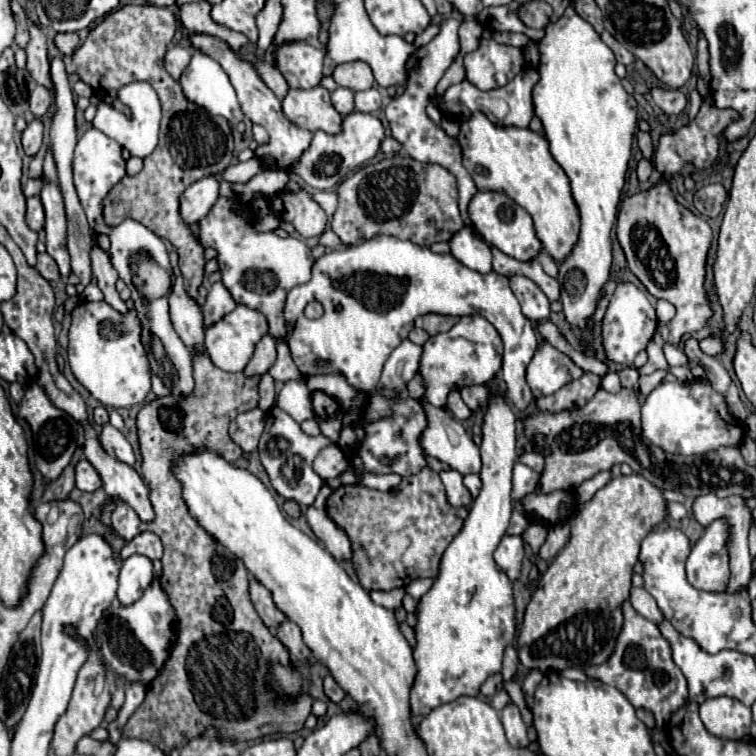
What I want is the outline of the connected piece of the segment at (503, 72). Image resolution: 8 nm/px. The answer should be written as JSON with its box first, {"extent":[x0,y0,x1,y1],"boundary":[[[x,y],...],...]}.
{"extent":[465,39,523,91],"boundary":[[[483,39],[475,53],[465,55],[465,79],[481,91],[507,85],[523,67],[523,53],[515,47]]]}

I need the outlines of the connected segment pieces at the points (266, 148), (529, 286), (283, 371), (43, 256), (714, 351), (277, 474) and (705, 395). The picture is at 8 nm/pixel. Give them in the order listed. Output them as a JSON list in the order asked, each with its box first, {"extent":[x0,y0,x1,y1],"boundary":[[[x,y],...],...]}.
[{"extent":[189,33,313,169],"boundary":[[[191,33],[189,35],[189,41],[195,49],[199,49],[201,53],[207,53],[211,59],[215,59],[223,71],[229,75],[231,79],[231,85],[235,87],[237,91],[237,99],[239,99],[239,105],[241,105],[241,111],[247,119],[251,119],[251,123],[257,123],[261,127],[267,129],[269,133],[269,143],[267,145],[261,145],[257,147],[255,155],[271,169],[289,169],[299,157],[301,153],[309,147],[311,143],[311,137],[313,133],[311,131],[303,131],[299,127],[295,127],[291,121],[287,121],[287,117],[283,115],[281,111],[281,105],[279,105],[279,99],[275,97],[275,93],[263,83],[263,79],[259,77],[257,69],[253,67],[253,63],[241,59],[225,41],[217,39],[217,37],[211,37],[211,35],[205,35],[205,33]]]},{"extent":[511,275,549,321],"boundary":[[[523,275],[511,277],[511,289],[519,299],[523,315],[527,319],[541,321],[549,317],[549,299],[529,277],[523,277]]]},{"extent":[269,341,305,383],"boundary":[[[277,341],[277,361],[271,367],[269,375],[275,381],[279,381],[279,383],[285,383],[285,381],[305,381],[305,377],[299,373],[297,365],[293,363],[289,347],[287,347],[285,341]]]},{"extent":[35,253,59,281],"boundary":[[[39,253],[39,255],[37,255],[35,269],[37,269],[47,281],[59,281],[59,269],[57,269],[57,263],[55,263],[47,253]]]},{"extent":[699,335,725,355],"boundary":[[[721,335],[705,337],[703,341],[699,341],[699,345],[701,345],[701,351],[707,353],[707,355],[721,355],[725,351],[725,345],[721,341]]]},{"extent":[259,407,331,507],"boundary":[[[271,407],[267,417],[265,417],[265,431],[263,431],[261,441],[259,441],[259,459],[269,475],[273,489],[281,497],[293,499],[299,505],[309,507],[315,501],[319,489],[325,485],[325,481],[313,471],[311,463],[317,457],[317,453],[327,445],[331,445],[331,441],[327,441],[327,437],[305,435],[301,431],[299,423],[293,421],[285,411],[281,411],[279,407]]]},{"extent":[641,383,735,455],"boundary":[[[659,383],[641,405],[641,427],[643,435],[657,447],[679,453],[679,455],[703,455],[711,449],[719,449],[723,445],[733,445],[735,441],[729,435],[729,423],[725,419],[733,419],[727,411],[723,397],[707,383]]]}]

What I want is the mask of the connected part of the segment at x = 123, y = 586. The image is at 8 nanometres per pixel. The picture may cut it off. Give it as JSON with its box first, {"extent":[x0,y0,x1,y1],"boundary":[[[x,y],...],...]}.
{"extent":[117,553,153,605],"boundary":[[[139,553],[127,557],[119,573],[119,589],[117,589],[119,601],[123,605],[135,603],[143,595],[143,591],[151,585],[151,581],[153,581],[151,559]]]}

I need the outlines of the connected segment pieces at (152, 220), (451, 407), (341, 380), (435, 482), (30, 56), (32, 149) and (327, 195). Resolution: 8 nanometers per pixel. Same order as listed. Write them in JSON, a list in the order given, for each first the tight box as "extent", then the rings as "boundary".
[{"extent":[73,5,233,297],"boundary":[[[149,5],[119,7],[113,13],[109,13],[95,29],[89,31],[87,39],[73,53],[73,65],[75,65],[75,73],[81,77],[81,81],[91,85],[93,93],[103,103],[109,103],[117,109],[122,109],[128,117],[131,115],[130,109],[117,99],[117,91],[123,85],[127,85],[129,81],[147,81],[157,91],[159,101],[161,101],[161,109],[163,109],[159,147],[155,147],[155,151],[145,157],[145,167],[137,175],[123,177],[109,191],[109,195],[103,201],[103,215],[105,215],[107,225],[115,227],[123,219],[131,217],[131,219],[143,223],[147,229],[151,229],[157,237],[169,239],[173,243],[173,247],[177,249],[177,253],[179,253],[179,267],[181,267],[181,273],[185,277],[185,289],[191,297],[197,297],[197,289],[199,289],[199,285],[203,281],[203,275],[205,275],[205,257],[203,257],[205,249],[203,249],[203,245],[199,245],[199,241],[193,237],[189,225],[183,221],[183,217],[179,213],[179,197],[191,183],[199,181],[201,177],[217,175],[217,173],[223,173],[223,169],[227,169],[227,165],[233,157],[233,133],[231,133],[231,127],[225,119],[221,119],[221,121],[215,119],[213,121],[205,113],[205,109],[189,103],[185,99],[183,91],[181,91],[181,85],[165,71],[163,57],[165,57],[167,45],[171,43],[173,35],[175,35],[175,15],[167,7],[149,7]]]},{"extent":[447,391,473,419],"boundary":[[[451,391],[447,398],[447,409],[453,413],[455,419],[469,419],[473,411],[463,403],[461,395],[457,391]]]},{"extent":[307,373,357,407],"boundary":[[[335,373],[335,375],[313,375],[313,377],[307,377],[307,387],[311,391],[325,391],[329,393],[331,397],[335,397],[339,401],[341,407],[351,407],[351,399],[353,395],[357,393],[347,381],[343,375]]]},{"extent":[327,467,467,591],"boundary":[[[429,467],[417,475],[403,477],[399,487],[387,493],[363,485],[341,485],[327,499],[327,513],[349,535],[353,543],[353,567],[367,591],[405,587],[417,577],[435,579],[443,551],[467,517],[465,507],[451,507],[447,503],[443,483]]]},{"extent":[27,23,53,97],"boundary":[[[29,23],[29,31],[31,31],[31,41],[27,45],[27,71],[31,73],[31,77],[49,89],[51,97],[53,97],[53,81],[49,75],[49,59],[47,59],[47,47],[45,47],[45,35],[41,33],[41,29],[35,23]]]},{"extent":[21,121,43,155],"boundary":[[[31,121],[29,127],[23,131],[21,143],[23,143],[23,149],[27,155],[35,155],[43,143],[43,123]]]},{"extent":[313,191,337,217],"boundary":[[[315,191],[313,199],[323,207],[323,211],[331,217],[337,209],[337,195],[333,191]]]}]

